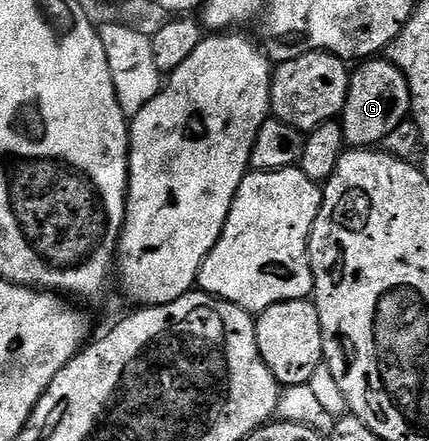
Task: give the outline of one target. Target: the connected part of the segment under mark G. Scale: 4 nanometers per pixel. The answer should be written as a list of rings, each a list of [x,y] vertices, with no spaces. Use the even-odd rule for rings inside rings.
[[[375,56],[368,58],[359,66],[362,67],[351,73],[348,96],[344,100],[340,121],[347,147],[374,148],[381,144],[390,132],[395,131],[397,125],[407,121],[410,112],[410,89],[404,72],[400,72],[400,68],[396,68],[396,64],[392,64],[389,57]]]

